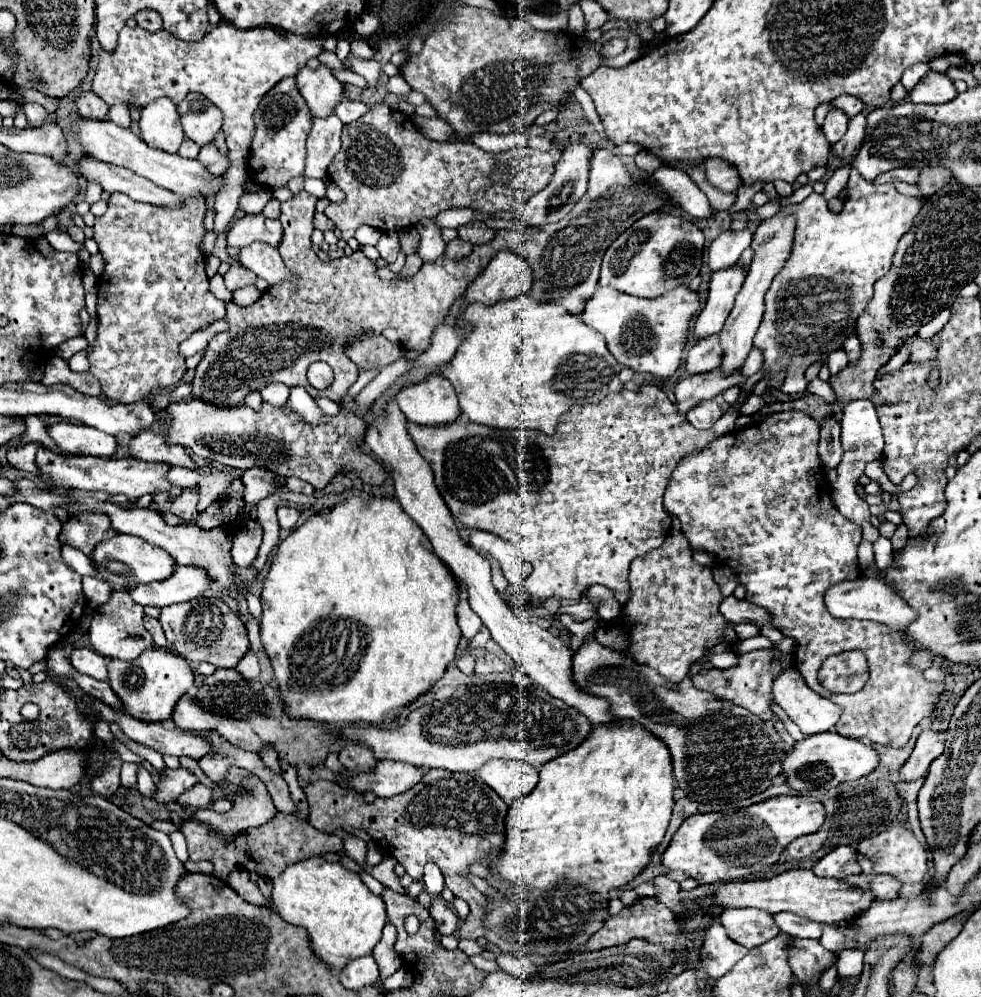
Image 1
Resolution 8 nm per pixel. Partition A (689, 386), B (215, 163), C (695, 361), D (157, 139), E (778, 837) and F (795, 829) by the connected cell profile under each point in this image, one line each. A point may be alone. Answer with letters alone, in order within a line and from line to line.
A
B
C
D
E F

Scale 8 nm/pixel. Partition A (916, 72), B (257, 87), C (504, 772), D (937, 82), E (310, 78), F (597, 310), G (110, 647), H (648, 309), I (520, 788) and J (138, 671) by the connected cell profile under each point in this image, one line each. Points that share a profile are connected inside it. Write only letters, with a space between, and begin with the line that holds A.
A
B
C I
D
E
F H
G
J

